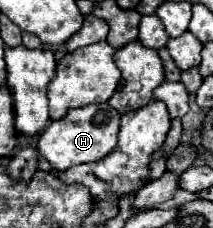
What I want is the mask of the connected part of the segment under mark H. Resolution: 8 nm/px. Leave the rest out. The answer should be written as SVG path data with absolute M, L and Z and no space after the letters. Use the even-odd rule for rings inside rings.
M106 102L70 110L62 120L50 122L46 126L46 130L42 132L38 140L38 150L50 162L52 170L56 172L64 172L76 164L90 164L90 162L104 158L106 154L114 150L116 136L118 136L118 124L120 124L118 110L110 108Z

